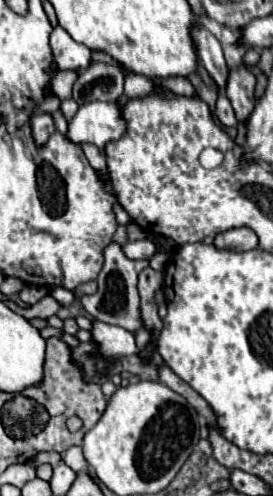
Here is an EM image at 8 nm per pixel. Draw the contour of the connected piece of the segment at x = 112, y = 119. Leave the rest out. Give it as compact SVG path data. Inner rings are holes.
M93 101L89 105L81 105L75 117L69 121L69 129L65 137L73 145L91 143L103 149L109 141L119 139L125 133L125 121L121 121L121 109L117 103L101 103Z

